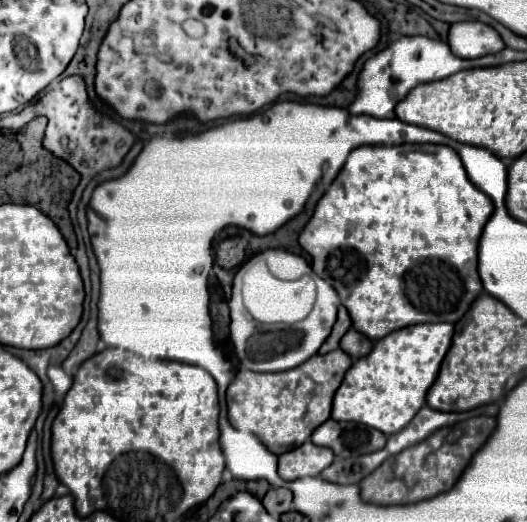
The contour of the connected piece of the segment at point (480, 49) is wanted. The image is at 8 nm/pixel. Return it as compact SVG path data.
M465 21L451 25L449 47L461 59L477 59L487 53L503 51L505 43L491 25L481 21Z

